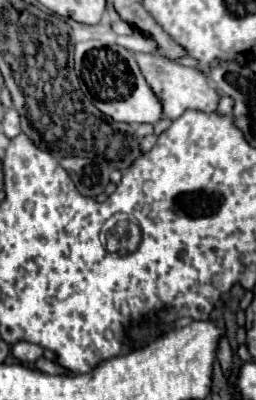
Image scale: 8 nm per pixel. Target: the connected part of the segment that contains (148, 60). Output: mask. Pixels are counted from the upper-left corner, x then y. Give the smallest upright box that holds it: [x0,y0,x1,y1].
[136,54,218,120]

